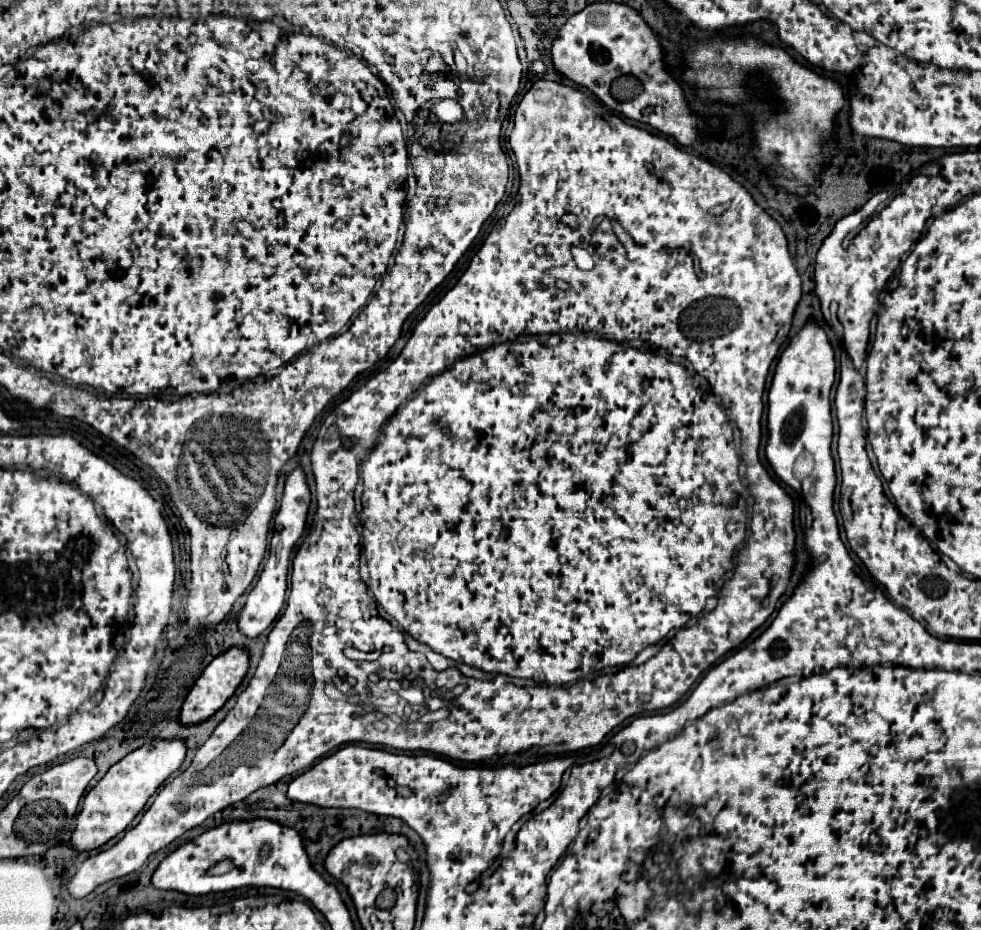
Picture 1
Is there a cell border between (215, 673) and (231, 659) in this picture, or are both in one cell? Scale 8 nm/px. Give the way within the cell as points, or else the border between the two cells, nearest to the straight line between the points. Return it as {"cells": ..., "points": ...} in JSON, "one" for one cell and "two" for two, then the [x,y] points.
{"cells":"one","points":[[222,666]]}

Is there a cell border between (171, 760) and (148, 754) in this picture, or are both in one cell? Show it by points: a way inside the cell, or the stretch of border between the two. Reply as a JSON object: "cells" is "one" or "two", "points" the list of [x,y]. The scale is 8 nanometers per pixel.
{"cells":"one","points":[[160,756]]}

